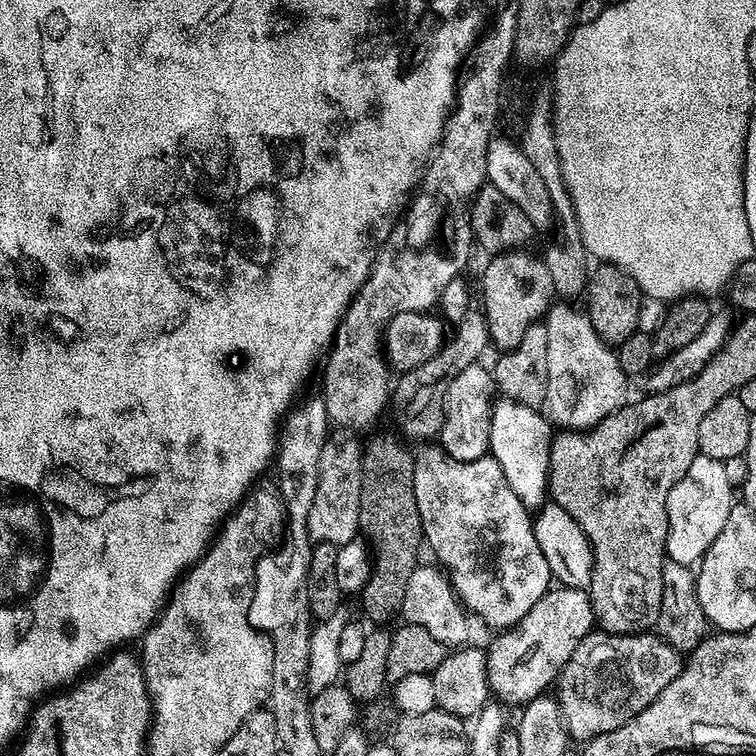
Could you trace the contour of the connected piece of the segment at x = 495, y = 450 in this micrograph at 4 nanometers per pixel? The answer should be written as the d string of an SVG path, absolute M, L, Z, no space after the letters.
M500 398L492 410L492 429L490 430L490 455L502 466L510 490L530 510L536 510L545 503L548 491L548 455L552 449L554 428L543 415L540 416L530 404L519 404L516 400Z

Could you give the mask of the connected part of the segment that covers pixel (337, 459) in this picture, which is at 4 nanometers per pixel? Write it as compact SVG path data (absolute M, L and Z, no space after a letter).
M326 446L317 459L318 486L314 490L314 498L308 501L306 519L308 521L307 539L321 544L348 544L357 539L359 533L359 487L361 449L352 448L347 452L344 448Z

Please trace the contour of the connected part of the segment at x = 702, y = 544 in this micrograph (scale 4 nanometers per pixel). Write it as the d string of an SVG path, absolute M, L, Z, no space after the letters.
M696 456L690 462L690 470L670 490L670 498L666 498L666 514L668 515L668 551L667 559L689 566L699 565L701 558L710 550L714 538L722 534L722 526L726 526L726 518L730 518L730 510L734 503L732 497L732 480L728 477L725 461L715 460L709 456Z

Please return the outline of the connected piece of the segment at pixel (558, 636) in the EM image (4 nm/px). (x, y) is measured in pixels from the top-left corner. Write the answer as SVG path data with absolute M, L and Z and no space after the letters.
M552 586L526 615L513 627L501 631L500 636L492 645L487 645L486 655L488 657L488 686L493 693L496 692L508 704L523 706L529 700L543 696L549 691L548 687L557 683L561 670L570 662L570 654L593 631L594 617L592 615L592 600L583 588L570 588L567 586Z

